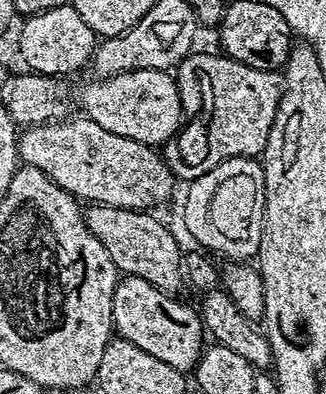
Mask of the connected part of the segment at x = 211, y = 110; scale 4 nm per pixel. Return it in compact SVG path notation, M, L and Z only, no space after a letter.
M216 52L216 54L192 53L186 59L185 66L195 70L195 82L199 85L199 111L196 112L192 122L190 119L179 133L162 147L161 157L171 173L176 179L190 180L205 176L205 172L217 168L217 164L230 158L258 159L269 140L269 134L279 111L279 101L283 95L282 73L278 70L249 68L244 62L228 58L222 52Z

